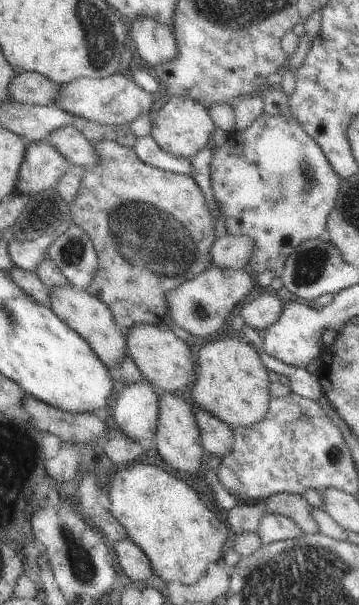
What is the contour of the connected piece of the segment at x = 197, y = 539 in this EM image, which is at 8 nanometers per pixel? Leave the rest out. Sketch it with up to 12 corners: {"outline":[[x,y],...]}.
{"outline":[[156,465],[119,467],[111,513],[168,584],[224,556],[228,525]]}

